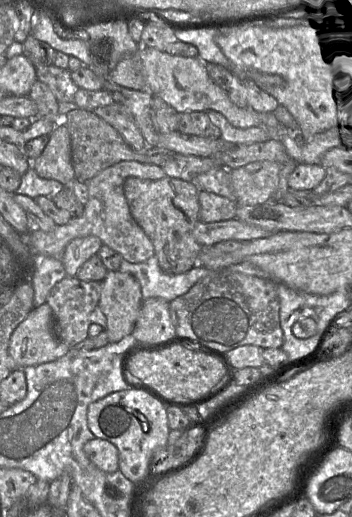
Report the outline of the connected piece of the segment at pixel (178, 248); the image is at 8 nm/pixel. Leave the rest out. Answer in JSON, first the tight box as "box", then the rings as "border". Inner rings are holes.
{"box":[123,175,202,275],"border":[[[166,175],[159,180],[128,177],[123,183],[123,191],[132,217],[154,246],[161,270],[168,275],[177,275],[196,266],[202,250],[192,235],[194,226],[200,221],[199,188],[192,181]]]}

